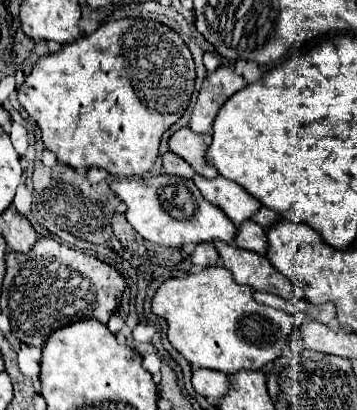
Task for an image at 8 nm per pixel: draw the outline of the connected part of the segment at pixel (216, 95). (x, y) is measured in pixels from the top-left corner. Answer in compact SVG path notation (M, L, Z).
M221 65L215 73L207 75L197 103L193 107L193 115L191 115L191 123L189 127L195 133L209 133L213 127L213 119L217 115L217 111L221 109L221 105L237 91L241 91L247 85L247 81L235 73L233 65Z

